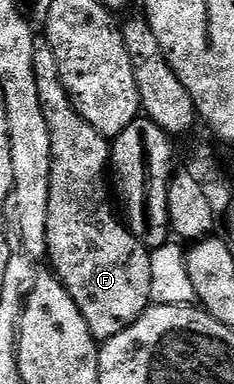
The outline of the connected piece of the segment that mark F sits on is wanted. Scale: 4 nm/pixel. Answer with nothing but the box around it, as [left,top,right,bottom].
[34,37,152,341]

